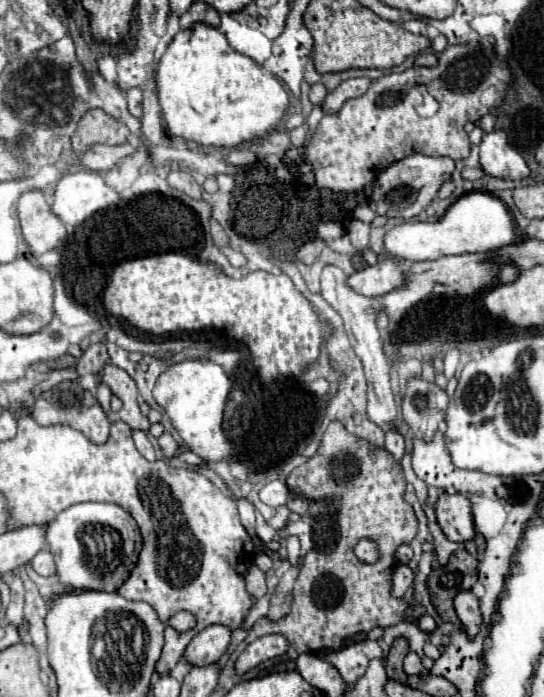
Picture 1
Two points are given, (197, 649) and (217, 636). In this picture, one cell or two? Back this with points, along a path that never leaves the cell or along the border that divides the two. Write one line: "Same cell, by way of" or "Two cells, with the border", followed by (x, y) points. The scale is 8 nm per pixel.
Same cell, by way of (205, 635)

